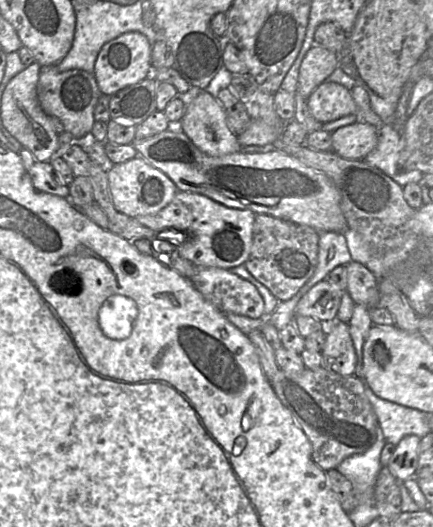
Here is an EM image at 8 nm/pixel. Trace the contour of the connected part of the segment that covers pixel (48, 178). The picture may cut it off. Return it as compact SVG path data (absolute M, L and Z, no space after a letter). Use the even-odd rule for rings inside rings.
M25 148L20 151L19 155L22 164L29 174L32 184L37 191L63 198L68 197L68 186L60 185L56 181L55 174L49 161L37 160L33 154Z

